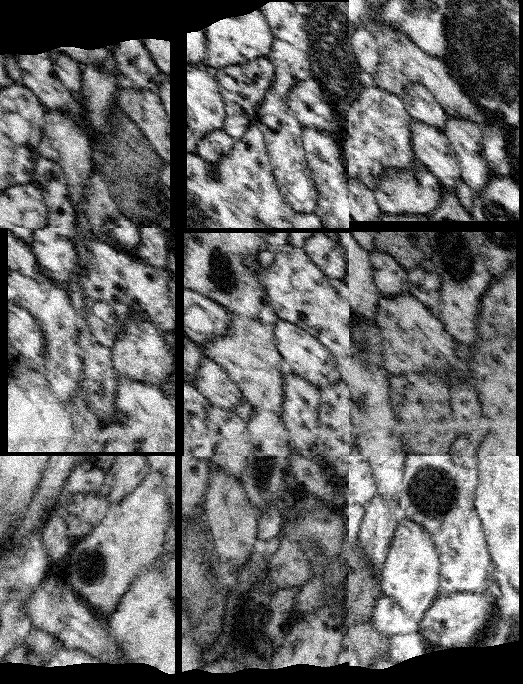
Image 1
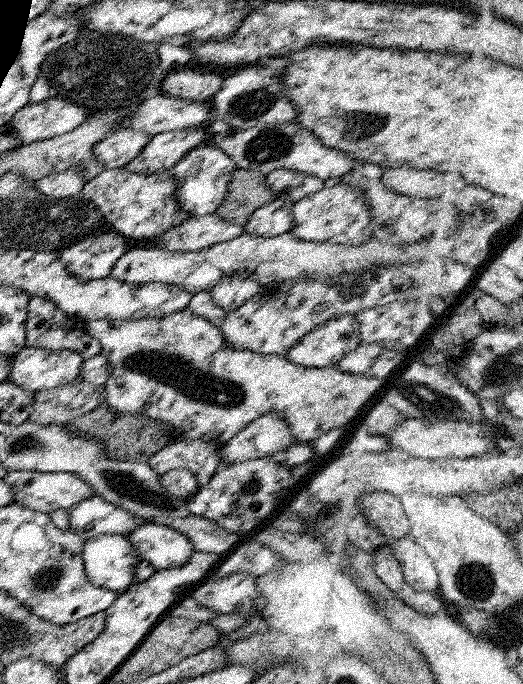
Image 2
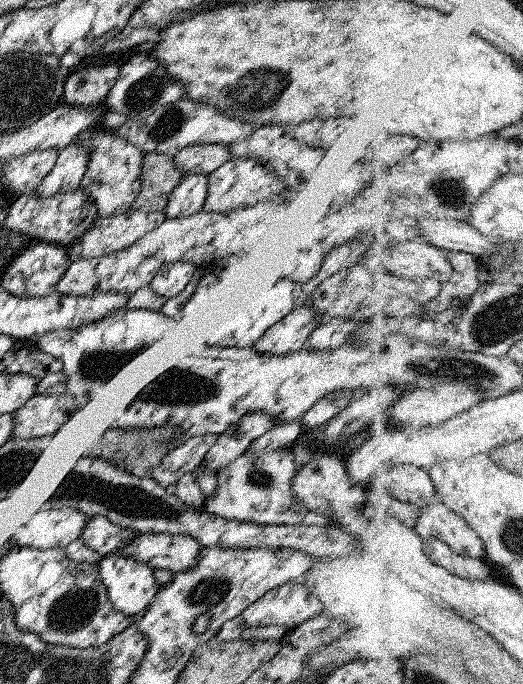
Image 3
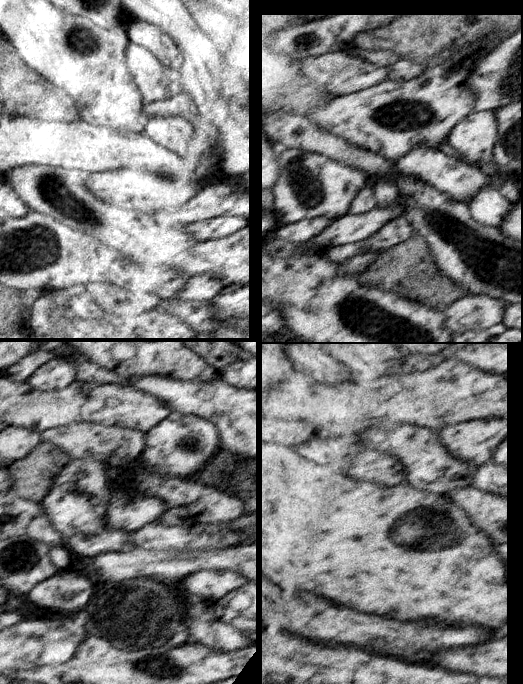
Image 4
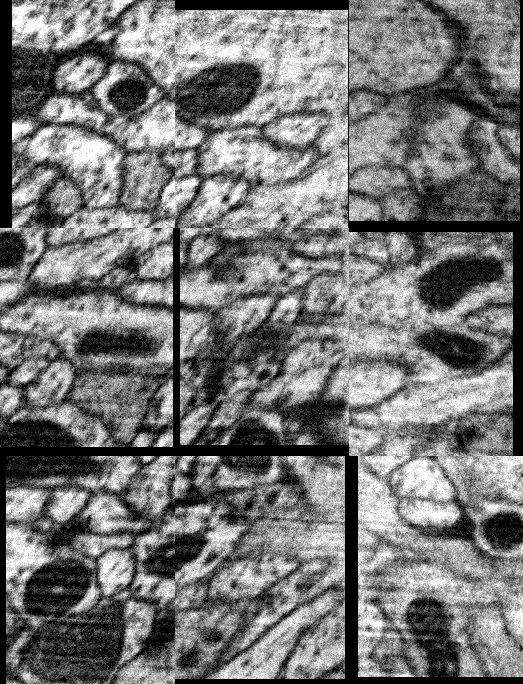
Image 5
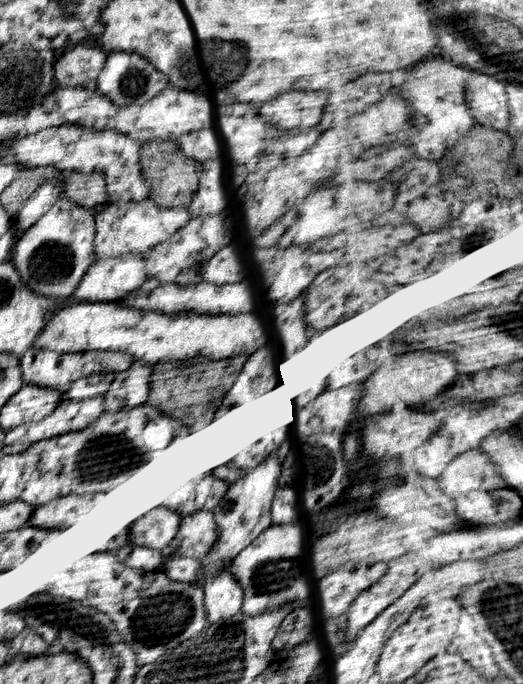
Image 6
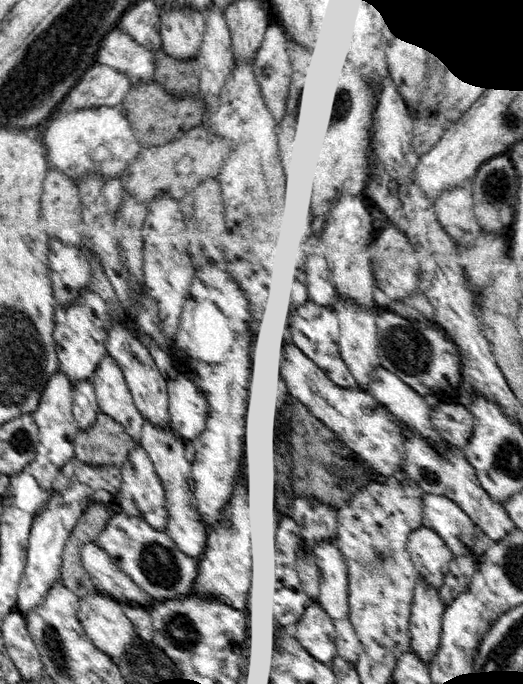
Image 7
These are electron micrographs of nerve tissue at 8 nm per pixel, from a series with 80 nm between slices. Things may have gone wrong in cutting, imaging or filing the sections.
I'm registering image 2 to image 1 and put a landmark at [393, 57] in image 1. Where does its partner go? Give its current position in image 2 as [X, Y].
[77, 158]

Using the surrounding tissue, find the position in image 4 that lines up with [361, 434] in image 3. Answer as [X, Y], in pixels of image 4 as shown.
[196, 190]

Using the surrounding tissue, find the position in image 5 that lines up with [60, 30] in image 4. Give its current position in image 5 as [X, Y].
[522, 488]

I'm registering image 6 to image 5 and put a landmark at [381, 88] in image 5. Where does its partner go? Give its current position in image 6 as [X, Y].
[384, 68]

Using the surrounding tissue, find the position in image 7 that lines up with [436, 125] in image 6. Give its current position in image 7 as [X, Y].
[113, 138]

